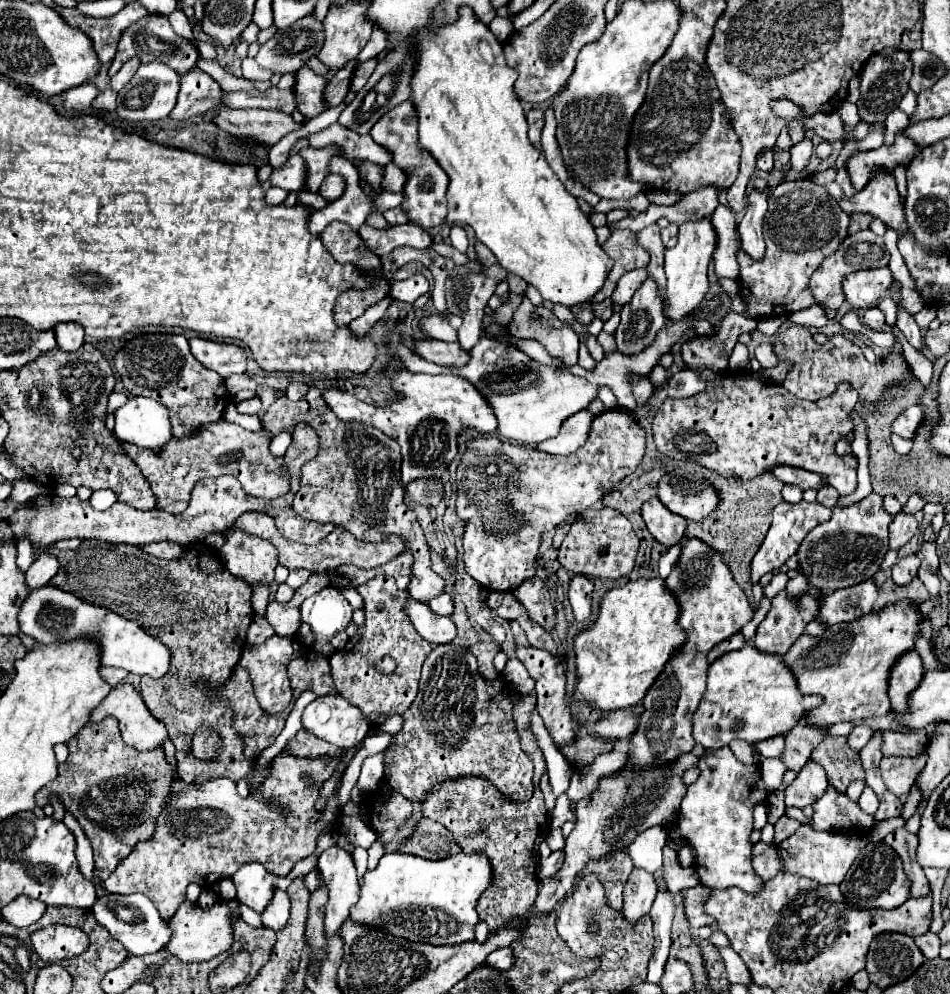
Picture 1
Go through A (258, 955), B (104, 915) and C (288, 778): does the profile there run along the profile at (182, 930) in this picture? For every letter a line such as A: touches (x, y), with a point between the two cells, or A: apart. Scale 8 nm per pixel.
A: touches (232, 929)
B: touches (170, 935)
C: touches (175, 910)

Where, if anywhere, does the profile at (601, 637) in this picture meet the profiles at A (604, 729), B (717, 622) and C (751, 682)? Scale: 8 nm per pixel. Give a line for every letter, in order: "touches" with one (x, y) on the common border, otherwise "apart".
A: touches (621, 707)
B: touches (679, 627)
C: apart

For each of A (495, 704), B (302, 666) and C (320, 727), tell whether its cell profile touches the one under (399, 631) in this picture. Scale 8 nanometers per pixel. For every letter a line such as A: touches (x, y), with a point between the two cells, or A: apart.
A: touches (418, 682)
B: touches (331, 677)
C: touches (357, 709)

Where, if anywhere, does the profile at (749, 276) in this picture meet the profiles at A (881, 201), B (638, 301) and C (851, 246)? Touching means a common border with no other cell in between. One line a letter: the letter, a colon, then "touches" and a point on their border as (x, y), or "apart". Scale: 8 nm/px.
A: touches (835, 200)
B: apart
C: touches (819, 266)

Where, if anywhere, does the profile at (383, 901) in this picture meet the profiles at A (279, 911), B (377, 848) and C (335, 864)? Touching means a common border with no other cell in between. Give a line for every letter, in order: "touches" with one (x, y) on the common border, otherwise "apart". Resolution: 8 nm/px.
A: apart
B: touches (377, 862)
C: touches (357, 899)

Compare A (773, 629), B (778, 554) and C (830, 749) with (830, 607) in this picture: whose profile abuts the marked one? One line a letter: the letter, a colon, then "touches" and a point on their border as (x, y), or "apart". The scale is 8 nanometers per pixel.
A: touches (817, 606)
B: apart
C: apart

